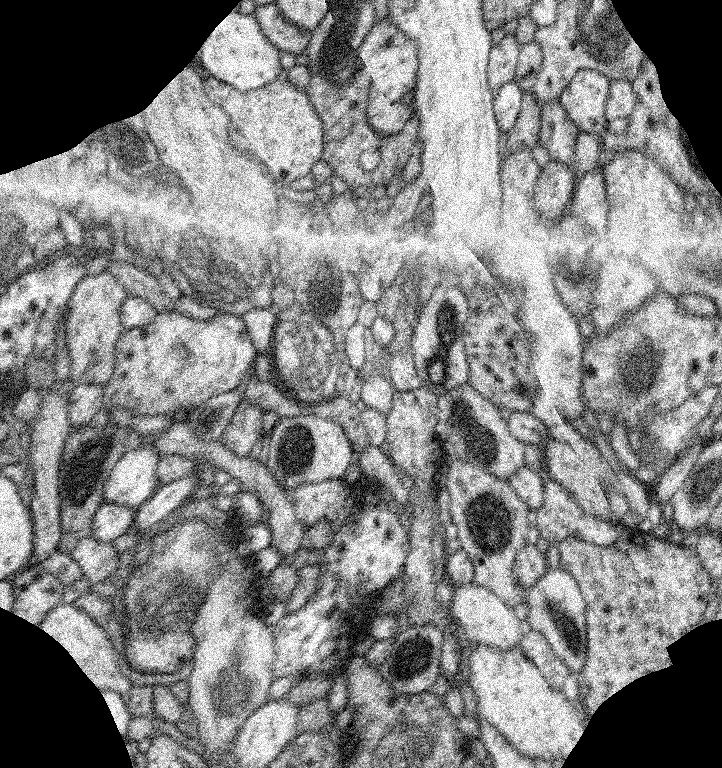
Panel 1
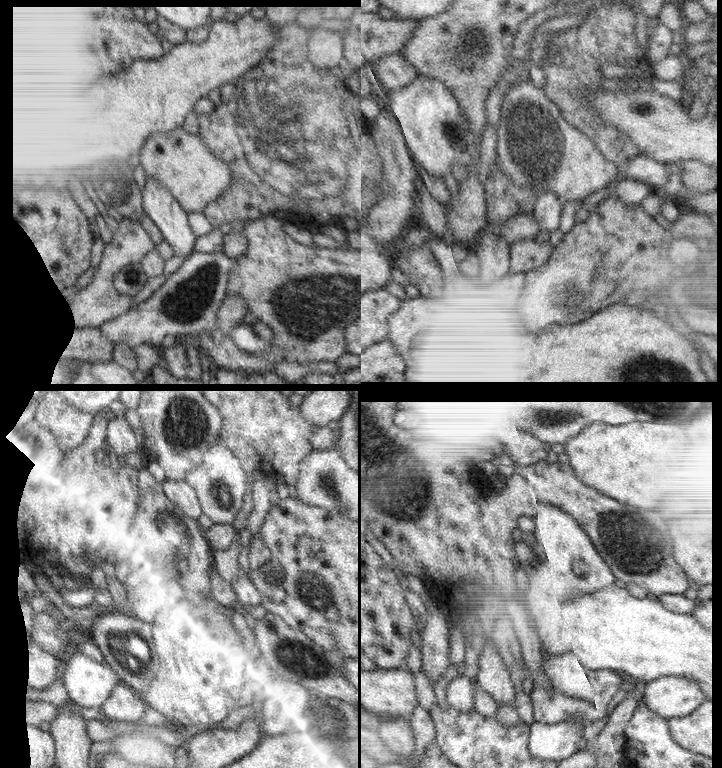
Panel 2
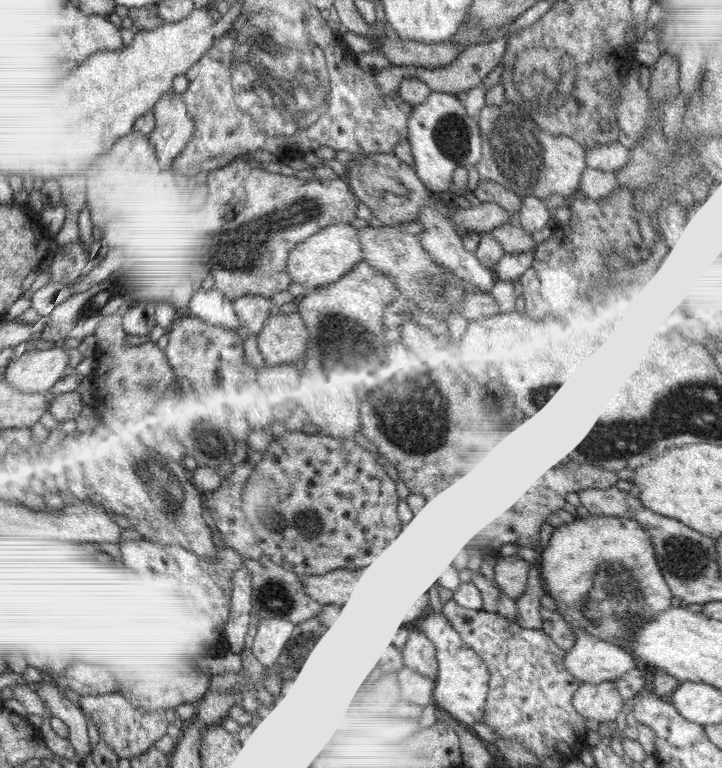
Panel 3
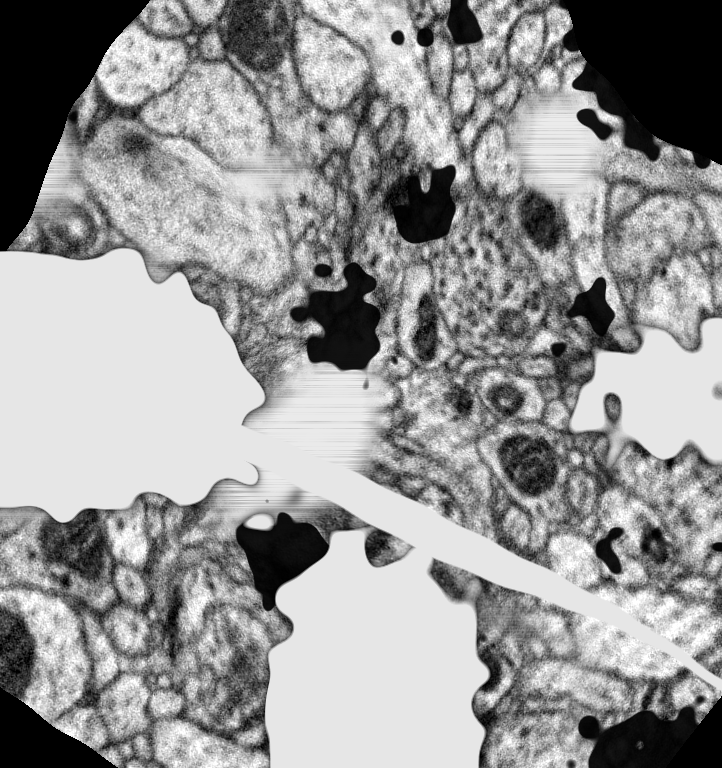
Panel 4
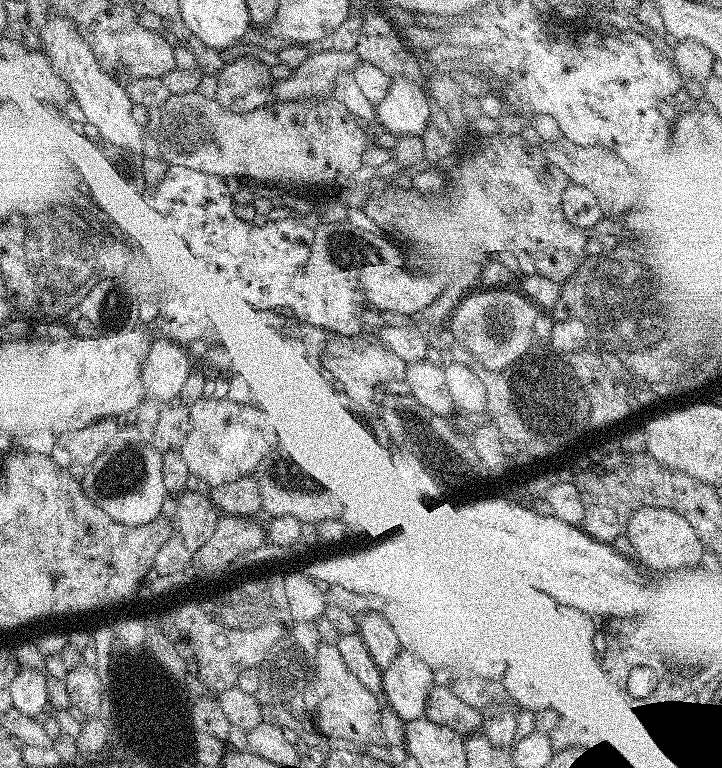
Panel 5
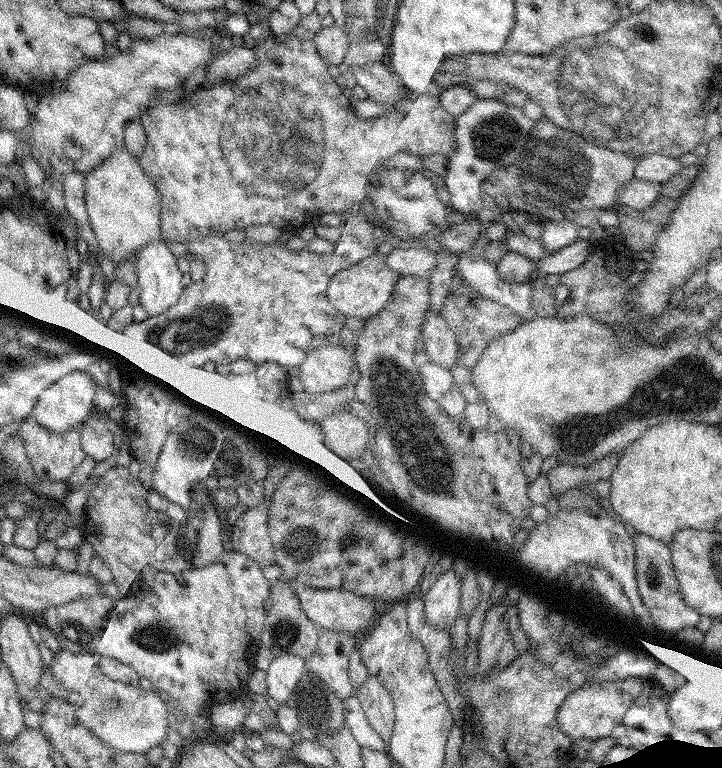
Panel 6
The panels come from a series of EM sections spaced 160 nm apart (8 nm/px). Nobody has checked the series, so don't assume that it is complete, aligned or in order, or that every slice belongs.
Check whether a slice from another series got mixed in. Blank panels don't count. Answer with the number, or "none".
none

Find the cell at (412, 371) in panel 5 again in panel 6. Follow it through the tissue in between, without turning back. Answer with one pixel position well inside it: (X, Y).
(326, 370)

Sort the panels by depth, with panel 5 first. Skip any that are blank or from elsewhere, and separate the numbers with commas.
5, 1, 4, 2, 3, 6

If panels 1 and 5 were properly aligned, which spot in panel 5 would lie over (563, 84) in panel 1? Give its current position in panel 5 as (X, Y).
(455, 735)

